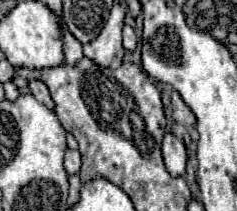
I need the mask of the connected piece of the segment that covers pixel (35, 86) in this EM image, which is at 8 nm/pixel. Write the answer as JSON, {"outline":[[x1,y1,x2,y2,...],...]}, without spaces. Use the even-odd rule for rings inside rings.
{"outline":[[29,81,29,91,31,91,31,95,33,95,37,101,41,101,41,103,45,103,45,105,49,105,49,107,53,109,51,95,49,95,47,87,45,87,41,81]]}

